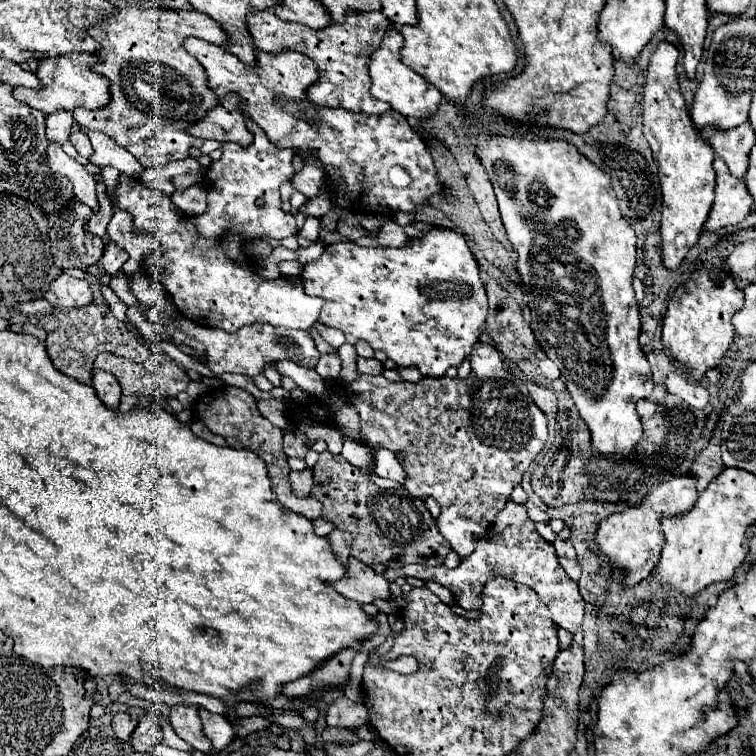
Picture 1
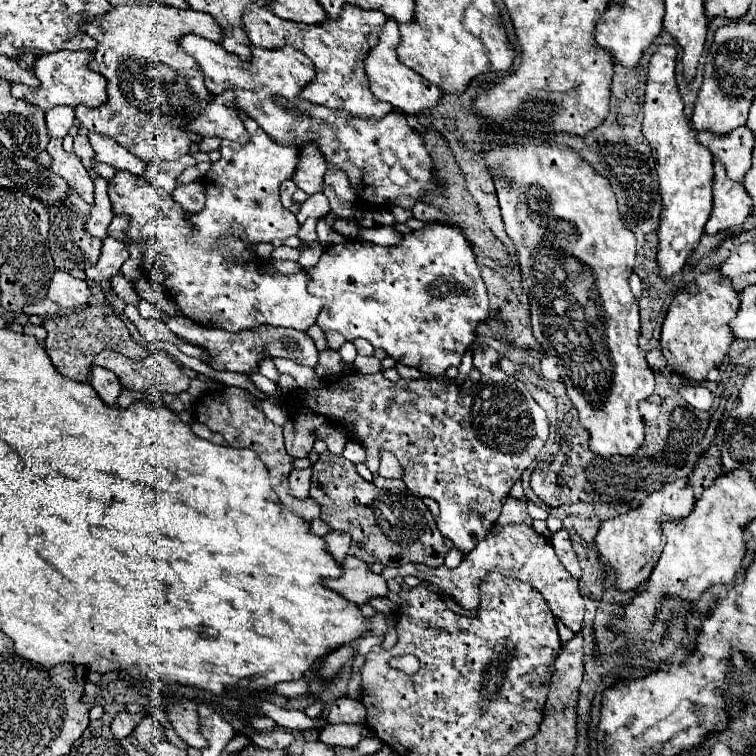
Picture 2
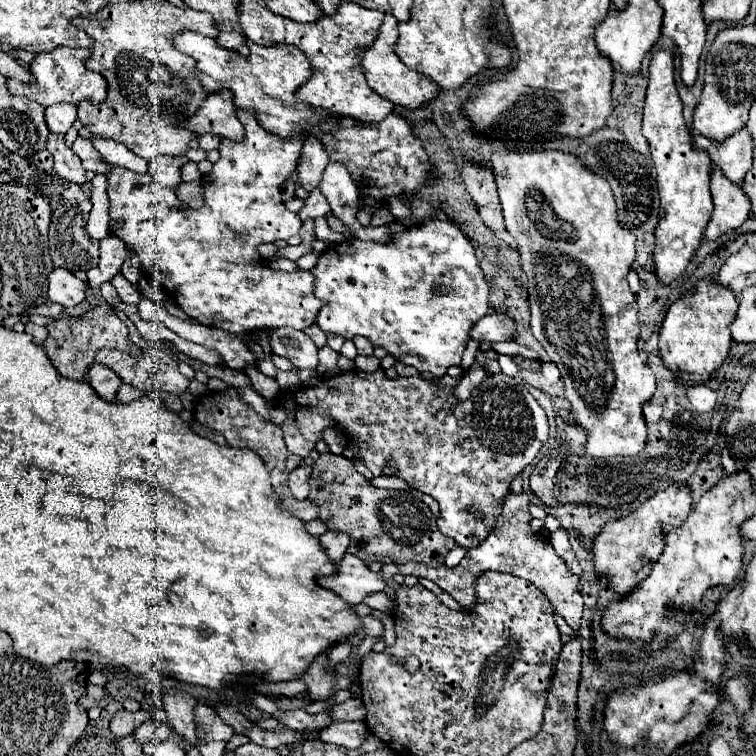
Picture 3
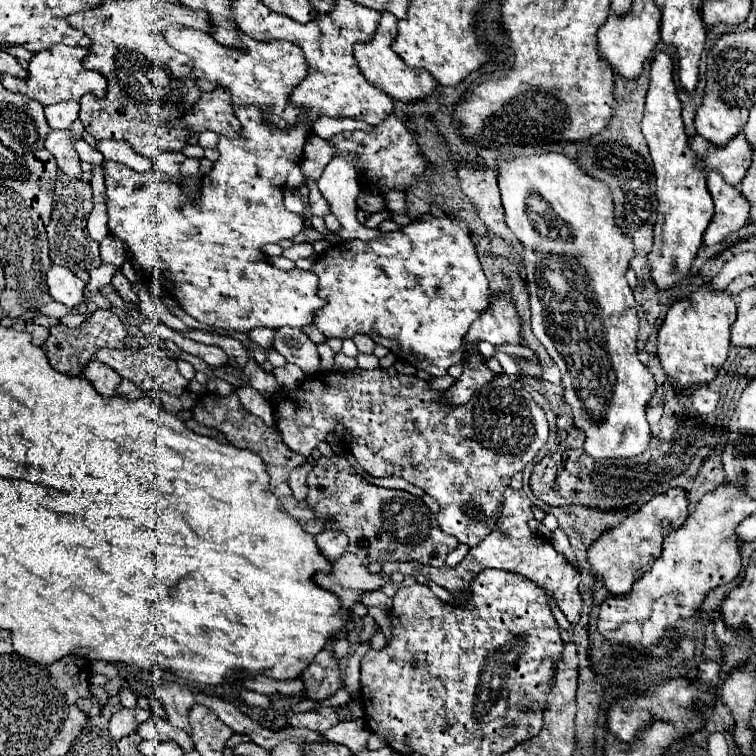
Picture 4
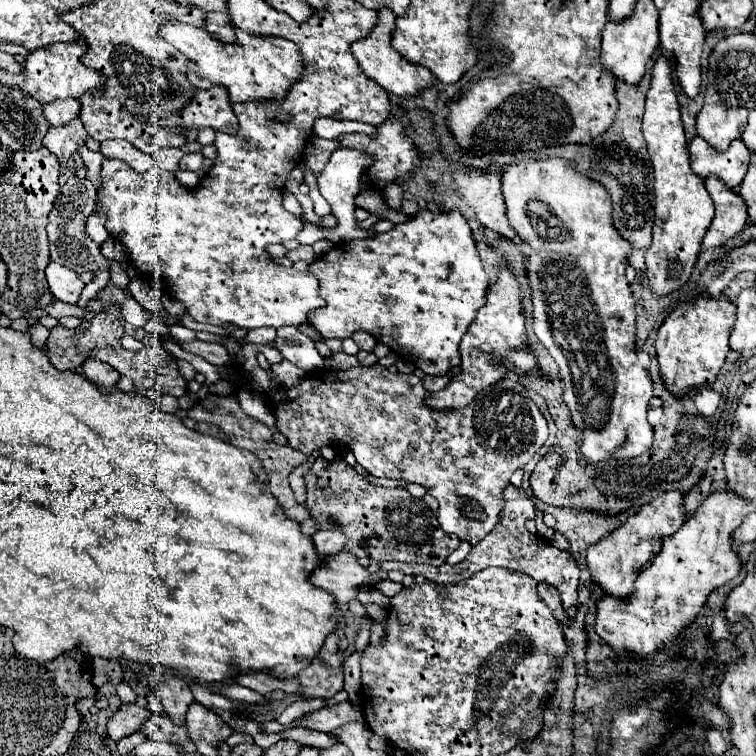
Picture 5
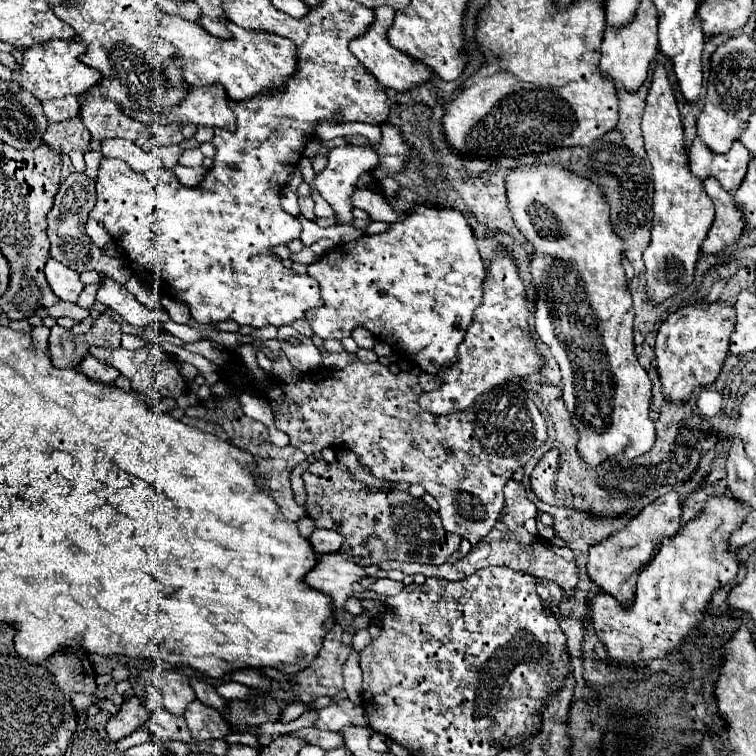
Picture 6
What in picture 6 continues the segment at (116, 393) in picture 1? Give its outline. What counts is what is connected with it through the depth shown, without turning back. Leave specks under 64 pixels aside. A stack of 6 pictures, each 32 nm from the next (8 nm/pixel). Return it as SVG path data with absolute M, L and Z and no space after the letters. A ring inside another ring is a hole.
M90 354L80 362L80 372L84 372L92 380L98 380L98 382L104 382L104 384L110 384L120 376L116 372L116 368L104 364L102 360L98 360L98 358L90 356Z

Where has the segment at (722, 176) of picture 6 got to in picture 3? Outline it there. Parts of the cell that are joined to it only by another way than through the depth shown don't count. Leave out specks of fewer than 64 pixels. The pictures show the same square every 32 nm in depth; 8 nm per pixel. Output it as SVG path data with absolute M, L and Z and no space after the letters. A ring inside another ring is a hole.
M744 128L724 142L714 142L702 134L696 134L694 148L706 152L710 156L710 164L718 166L734 184L742 184L748 168L752 166L754 144Z

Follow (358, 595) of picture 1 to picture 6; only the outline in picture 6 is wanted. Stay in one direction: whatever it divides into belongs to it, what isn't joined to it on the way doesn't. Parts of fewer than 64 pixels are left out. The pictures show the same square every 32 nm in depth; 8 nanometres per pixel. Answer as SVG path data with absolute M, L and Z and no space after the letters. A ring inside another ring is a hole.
M336 552L332 556L320 556L318 564L306 574L304 582L330 596L336 608L342 608L344 600L352 592L352 584L362 576L366 576L364 568L360 568L348 556Z

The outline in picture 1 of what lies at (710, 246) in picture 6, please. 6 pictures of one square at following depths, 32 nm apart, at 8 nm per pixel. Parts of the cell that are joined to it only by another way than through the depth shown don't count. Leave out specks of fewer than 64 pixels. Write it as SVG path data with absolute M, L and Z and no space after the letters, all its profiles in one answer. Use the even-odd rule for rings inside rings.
M714 160L716 170L716 188L714 188L714 204L710 216L706 220L706 230L714 232L726 226L740 224L748 212L752 212L752 196L742 180L730 176L724 160Z

